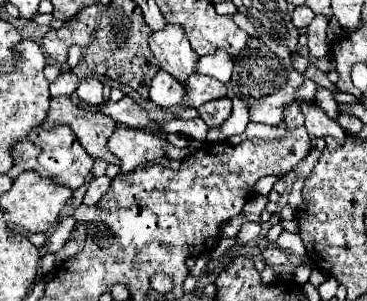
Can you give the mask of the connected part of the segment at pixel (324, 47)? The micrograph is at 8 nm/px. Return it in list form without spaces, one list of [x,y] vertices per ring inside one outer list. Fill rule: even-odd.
[[[316,16],[312,20],[312,24],[308,26],[308,48],[310,48],[310,54],[314,58],[326,56],[330,50],[326,30],[328,30],[328,18],[326,16]]]

